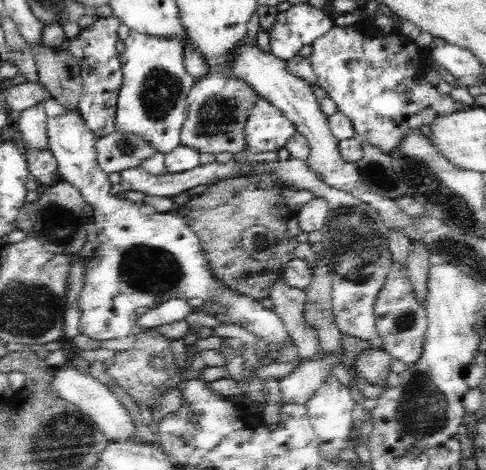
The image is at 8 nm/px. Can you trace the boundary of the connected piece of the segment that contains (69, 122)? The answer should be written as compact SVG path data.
M55 98L46 99L44 109L47 115L48 150L58 162L60 177L63 181L73 184L82 194L86 204L93 206L92 217L97 228L96 246L87 266L84 267L84 286L77 300L81 312L78 326L81 334L99 341L125 338L133 333L135 310L140 306L148 307L171 298L202 298L206 301L208 297L225 295L221 301L226 303L228 308L226 315L229 322L235 326L242 326L251 334L280 347L289 340L289 331L285 329L281 317L273 309L263 307L258 299L238 296L235 292L226 292L219 287L217 279L208 270L206 258L203 258L203 247L199 237L184 224L184 217L181 214L160 213L144 202L132 202L111 194L113 184L109 180L109 174L99 167L96 160L97 139L87 127L79 109L65 109L65 106Z

